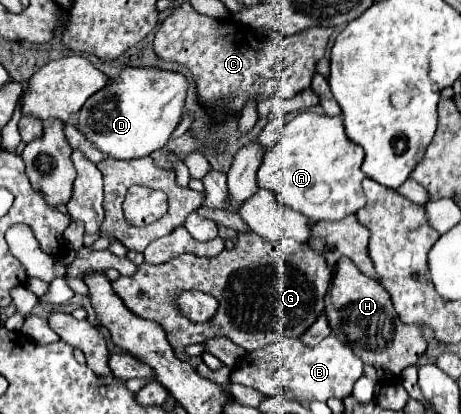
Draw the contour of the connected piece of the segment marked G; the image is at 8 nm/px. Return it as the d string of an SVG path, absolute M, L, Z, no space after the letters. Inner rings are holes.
M243 233L243 235L239 235L239 241L235 243L235 247L231 251L221 251L213 259L201 259L191 253L185 253L185 255L175 257L169 263L161 263L161 265L141 263L137 267L135 275L119 277L117 281L113 281L113 291L123 299L123 303L135 315L157 321L165 329L167 341L173 345L173 349L181 349L191 343L201 343L215 335L225 335L233 343L243 347L245 351L255 351L281 337L299 337L315 323L317 315L323 313L323 307L325 307L323 295L329 287L331 271L329 271L325 259L321 257L321 253L319 253L319 257L315 253L317 251L307 249L307 247L303 247L303 251L301 251L301 243L291 241L291 239L269 241L255 233ZM183 291L203 291L203 293L217 297L219 307L217 307L215 317L197 325L195 321L189 321L185 315L181 315L181 311L177 309L177 297Z

